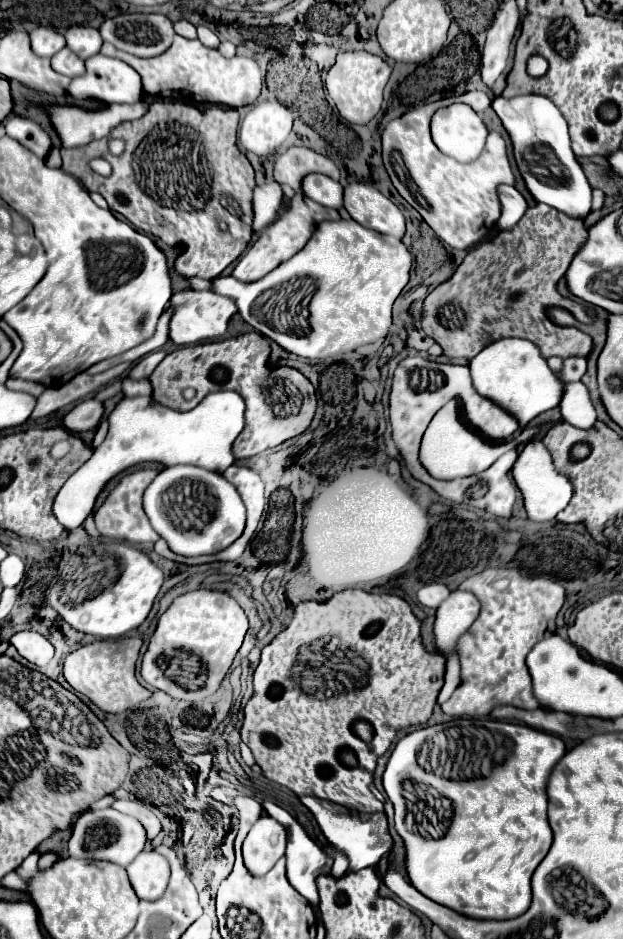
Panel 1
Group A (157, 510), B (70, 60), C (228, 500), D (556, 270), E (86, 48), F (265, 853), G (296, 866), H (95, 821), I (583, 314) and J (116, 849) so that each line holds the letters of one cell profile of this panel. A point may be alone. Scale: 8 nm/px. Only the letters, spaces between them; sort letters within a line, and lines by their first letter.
A C
B
D I
E
F
G
H J

